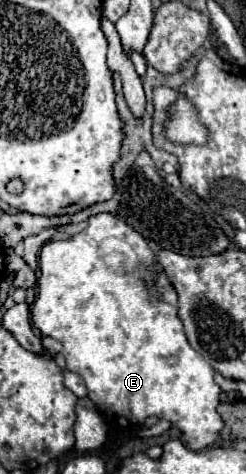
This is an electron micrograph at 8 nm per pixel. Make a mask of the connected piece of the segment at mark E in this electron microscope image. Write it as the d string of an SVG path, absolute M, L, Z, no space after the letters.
M97 213L87 221L85 231L63 241L49 241L41 249L41 279L37 281L39 291L31 309L35 327L41 335L63 343L61 353L67 369L83 377L89 399L107 421L123 419L137 425L155 415L179 429L191 449L213 445L223 429L223 419L217 413L221 387L213 381L211 365L187 343L183 323L177 317L177 293L157 265L147 239L111 213Z

